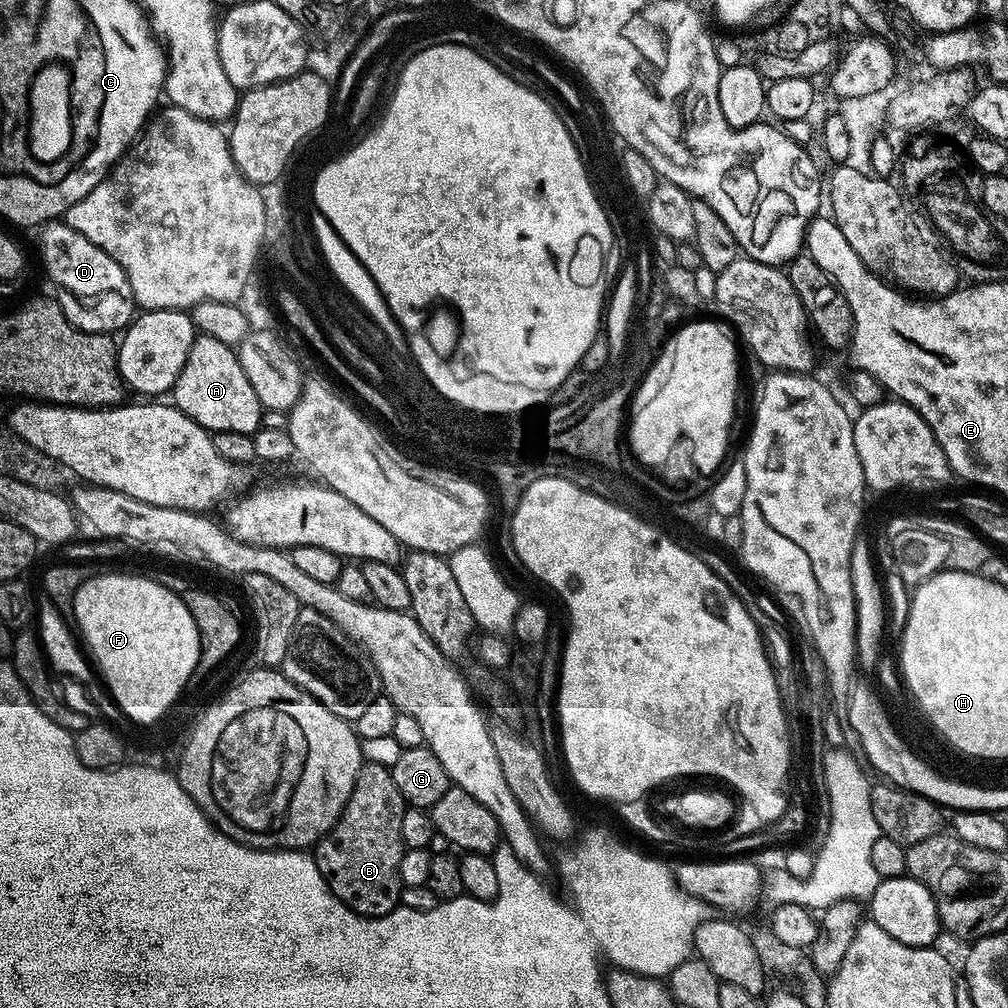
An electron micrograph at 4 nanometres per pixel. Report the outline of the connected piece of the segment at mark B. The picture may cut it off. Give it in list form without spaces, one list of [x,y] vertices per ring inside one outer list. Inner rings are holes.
[[[361,763],[360,773],[336,824],[314,845],[314,862],[326,886],[359,916],[385,916],[401,903],[400,863],[405,854],[402,814],[406,805],[387,767]]]

